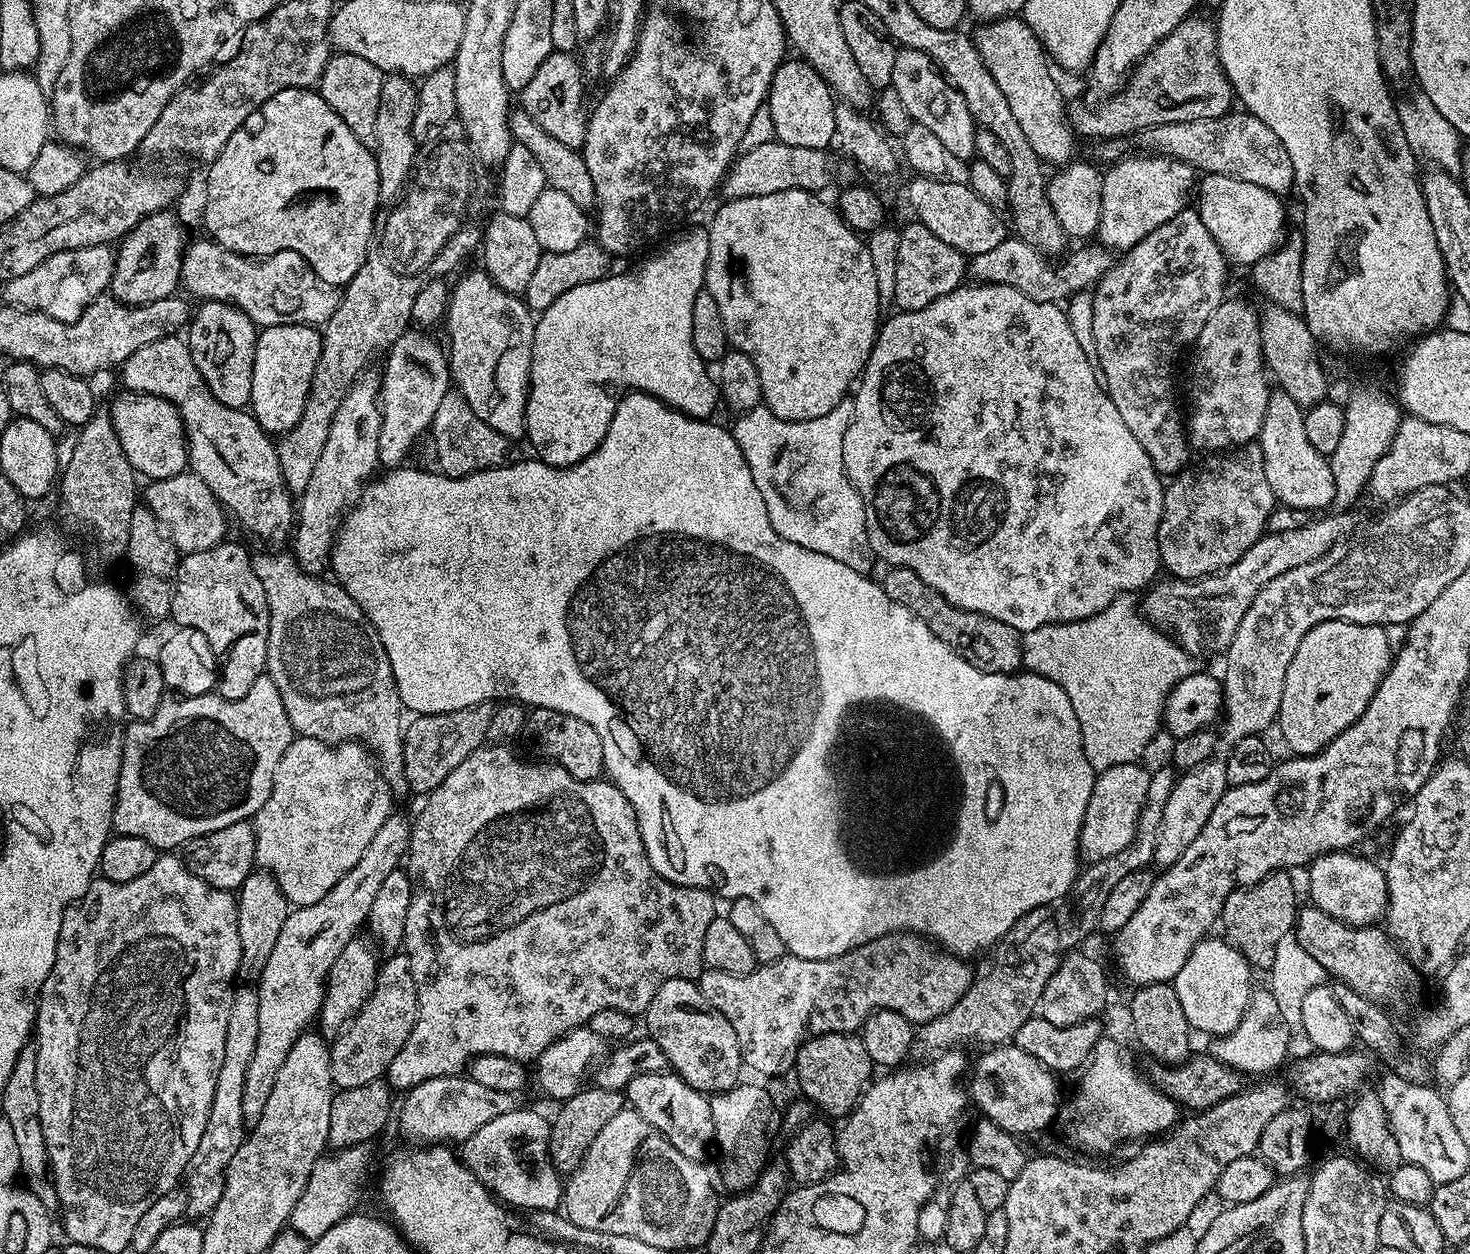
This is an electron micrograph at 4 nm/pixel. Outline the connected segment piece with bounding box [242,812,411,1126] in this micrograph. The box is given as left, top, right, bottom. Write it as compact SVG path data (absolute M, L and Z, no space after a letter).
M399 812L393 813L382 822L382 830L374 834L370 846L362 853L362 858L354 862L354 866L326 894L326 898L318 898L310 906L293 907L289 911L286 922L278 934L278 943L270 953L270 959L262 970L258 983L255 985L258 994L258 1046L254 1046L254 1058L250 1058L250 1070L246 1070L246 1086L242 1086L242 1114L245 1125L251 1126L258 1122L262 1114L262 1106L266 1106L266 1098L270 1098L270 1090L274 1090L274 1082L278 1078L278 1070L286 1062L286 1056L300 1035L309 1029L311 1022L317 1017L324 1004L324 989L330 974L330 966L334 966L334 958L346 950L346 942L357 939L359 928L365 927L370 906L374 906L374 898L391 872L401 867L408 852L411 836L411 821Z

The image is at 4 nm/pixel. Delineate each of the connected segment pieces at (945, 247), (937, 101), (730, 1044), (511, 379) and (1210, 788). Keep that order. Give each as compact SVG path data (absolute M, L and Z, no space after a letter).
M911 222L903 225L898 242L898 275L894 281L892 300L895 307L902 312L922 310L922 306L930 306L938 298L950 294L961 287L966 280L966 258L954 246L942 242L938 234L934 234L924 224Z
M901 47L894 58L894 74L890 86L898 90L898 98L902 98L906 105L906 114L910 114L915 123L928 127L942 141L942 146L946 146L949 157L956 159L957 156L963 162L973 159L978 125L966 106L966 98L962 98L960 91L925 52Z
M674 978L658 986L658 994L650 1002L642 1020L648 1023L647 1035L666 1054L671 1071L681 1076L694 1090L715 1094L730 1090L741 1079L740 1043L734 1026L700 992L696 980Z
M483 270L472 272L464 276L451 289L448 299L446 325L448 336L452 341L447 341L448 365L452 371L452 383L470 402L470 410L482 418L498 434L508 437L509 440L519 441L525 435L524 419L528 405L528 390L532 378L532 343L536 320L534 313L519 295L502 290L488 277Z
M1213 758L1202 762L1196 768L1189 768L1177 779L1170 798L1166 800L1166 811L1162 814L1162 830L1158 834L1158 846L1154 861L1157 869L1170 867L1182 854L1186 854L1186 846L1202 834L1202 826L1210 822L1210 814L1214 814L1214 806L1224 797L1229 788L1226 778L1226 759Z

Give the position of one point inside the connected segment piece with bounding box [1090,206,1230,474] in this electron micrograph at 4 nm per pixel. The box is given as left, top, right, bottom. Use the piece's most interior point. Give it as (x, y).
(1150, 307)

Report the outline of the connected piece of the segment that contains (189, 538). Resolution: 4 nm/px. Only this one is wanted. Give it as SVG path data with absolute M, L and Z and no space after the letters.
M185 470L174 474L174 478L153 480L147 487L142 492L143 503L155 514L161 526L170 530L170 538L180 554L210 550L225 543L224 531L228 528L224 521L225 509L210 486L206 486L206 482L202 482L195 472Z

